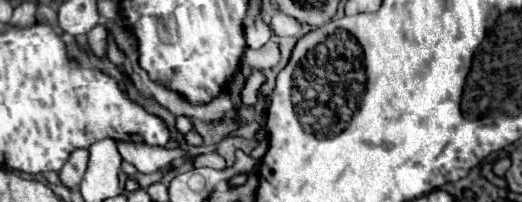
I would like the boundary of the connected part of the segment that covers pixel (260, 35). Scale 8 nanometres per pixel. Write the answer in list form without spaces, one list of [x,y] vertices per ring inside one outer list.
[[[256,18],[256,22],[252,26],[246,28],[246,42],[248,42],[248,48],[262,48],[270,38],[272,38],[272,30],[270,26],[262,20],[262,18]]]

